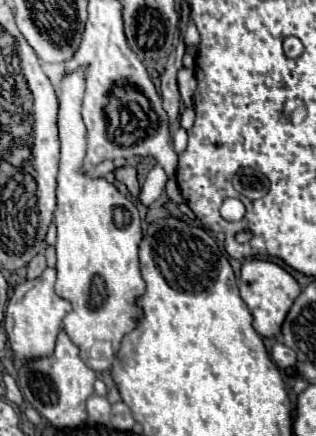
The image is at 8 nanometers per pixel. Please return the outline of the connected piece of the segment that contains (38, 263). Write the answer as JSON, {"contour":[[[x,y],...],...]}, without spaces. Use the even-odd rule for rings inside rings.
{"contour":[[[40,252],[40,254],[36,254],[32,260],[30,260],[30,264],[28,264],[28,278],[34,278],[34,276],[40,276],[42,272],[44,272],[44,268],[46,268],[46,258],[44,258],[44,254]]]}

